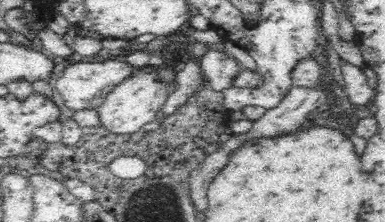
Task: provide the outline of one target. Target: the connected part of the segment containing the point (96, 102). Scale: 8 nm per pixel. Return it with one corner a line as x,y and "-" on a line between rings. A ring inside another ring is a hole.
122,55
105,61
83,61
74,58
66,62
62,76
51,81
52,94
54,94
67,113
82,109
97,109
118,83
132,76
134,71
138,69
141,69
141,67
133,66
124,61

